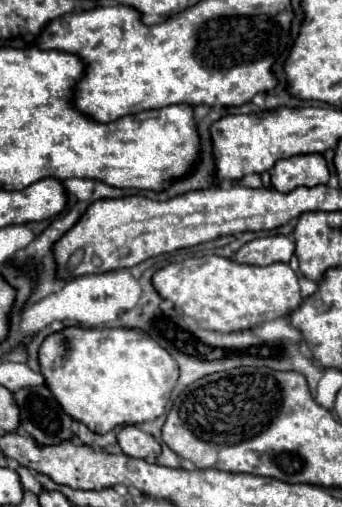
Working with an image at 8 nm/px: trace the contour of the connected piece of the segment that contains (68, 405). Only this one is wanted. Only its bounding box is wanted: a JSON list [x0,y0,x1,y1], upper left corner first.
[38,328,180,434]

